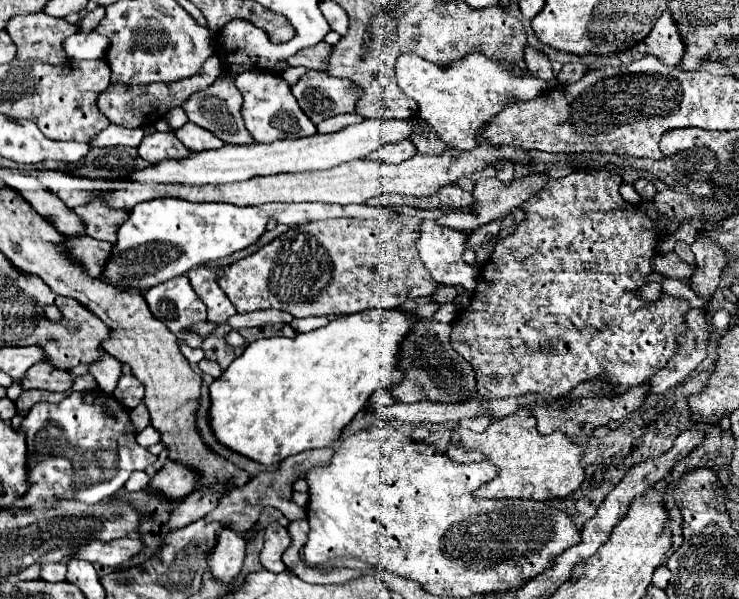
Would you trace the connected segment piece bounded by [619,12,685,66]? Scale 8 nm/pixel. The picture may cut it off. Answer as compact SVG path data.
M665 12L655 22L655 26L649 32L649 36L643 42L635 44L633 48L621 52L619 60L623 64L629 64L629 62L641 60L645 56L655 56L655 58L659 58L667 66L679 66L683 50L685 50L685 46L681 42L679 32L677 32L677 24L673 22L671 14Z

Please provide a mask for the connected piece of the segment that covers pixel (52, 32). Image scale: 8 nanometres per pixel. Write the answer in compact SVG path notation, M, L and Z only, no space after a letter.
M39 12L39 14L25 14L25 16L11 18L7 22L5 30L17 46L17 58L19 60L41 60L41 62L49 62L49 64L57 66L57 64L65 62L65 58L67 58L65 50L63 50L65 38L79 32L79 24L69 24L61 18L53 18L53 16Z

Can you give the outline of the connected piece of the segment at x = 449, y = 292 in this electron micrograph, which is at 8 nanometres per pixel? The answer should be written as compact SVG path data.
M437 286L437 290L431 294L431 300L437 304L445 304L445 302L453 302L457 296L457 290L453 286Z

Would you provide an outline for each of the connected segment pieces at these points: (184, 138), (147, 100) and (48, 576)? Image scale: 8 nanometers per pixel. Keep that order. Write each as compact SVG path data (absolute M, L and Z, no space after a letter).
M187 122L185 126L177 128L177 130L175 130L175 136L177 136L179 142L181 142L185 148L189 148L191 152L215 150L215 148L221 148L221 146L223 146L223 142L221 142L217 136L209 134L209 130L203 130L203 128L199 128L197 124L193 124L193 122Z
M211 54L195 76L189 76L189 78L183 78L177 82L169 82L169 84L165 84L165 82L153 82L153 84L141 84L141 86L109 84L109 88L97 96L97 104L99 104L101 112L105 112L105 116L113 124L121 124L125 128L153 126L153 122L157 122L157 118L163 118L171 108L181 106L193 92L209 88L219 78L221 72L223 70L221 70L219 58L215 54Z
M41 564L41 578L45 582L65 580L65 564Z

